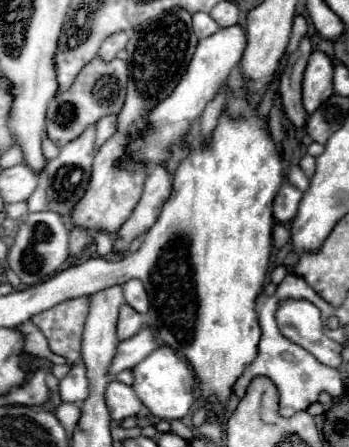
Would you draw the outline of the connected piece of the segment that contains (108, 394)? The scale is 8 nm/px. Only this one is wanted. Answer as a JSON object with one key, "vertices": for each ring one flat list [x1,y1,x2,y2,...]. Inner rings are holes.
{"vertices":[[111,381,105,389,105,401,107,409,111,413,111,419,121,421,125,417,133,417,141,409,141,401,135,395,133,387,121,383,121,381]]}

